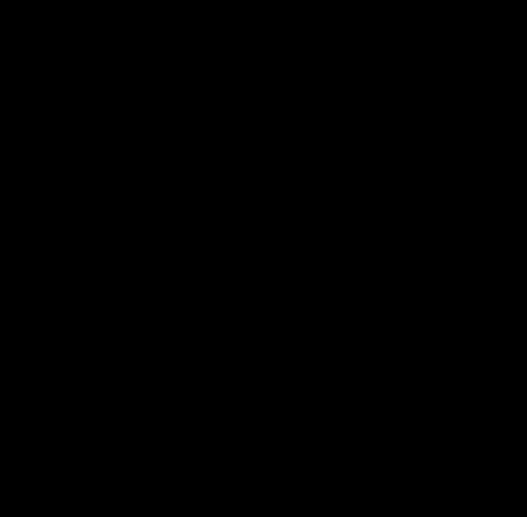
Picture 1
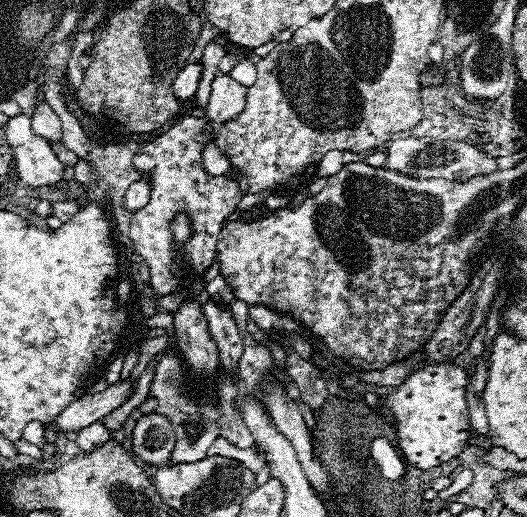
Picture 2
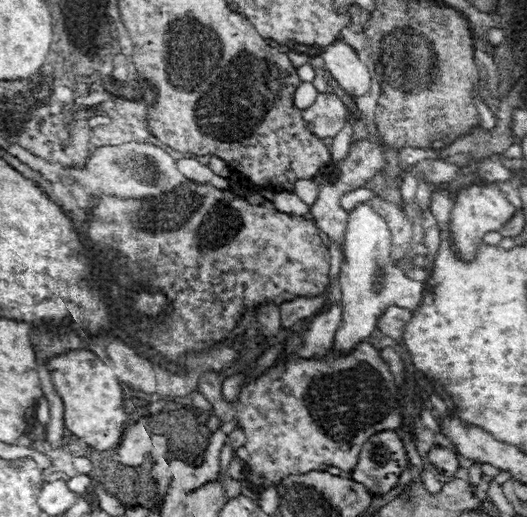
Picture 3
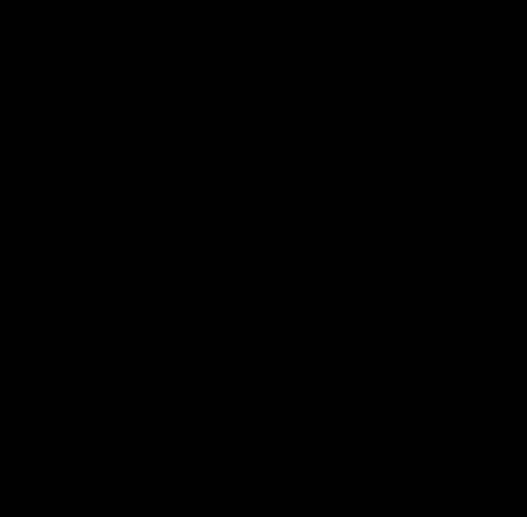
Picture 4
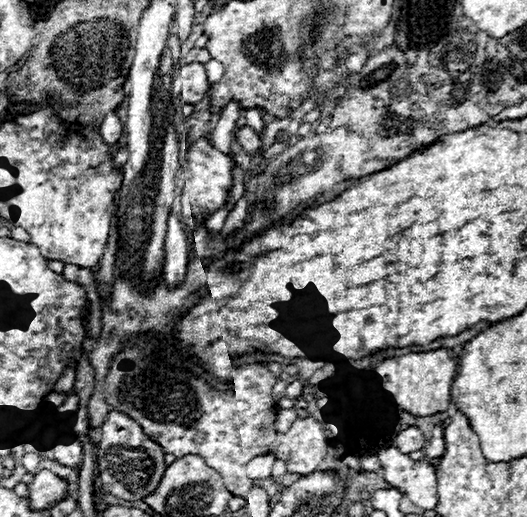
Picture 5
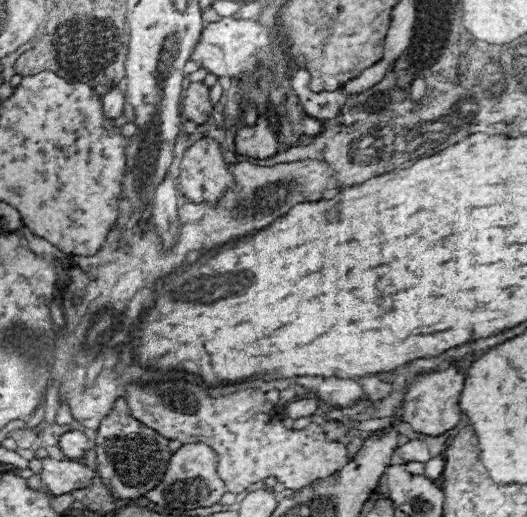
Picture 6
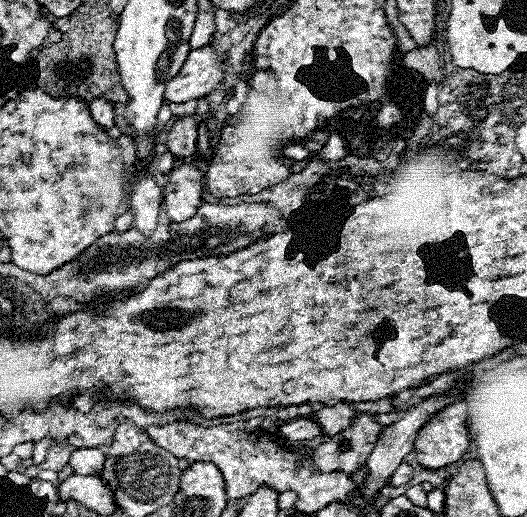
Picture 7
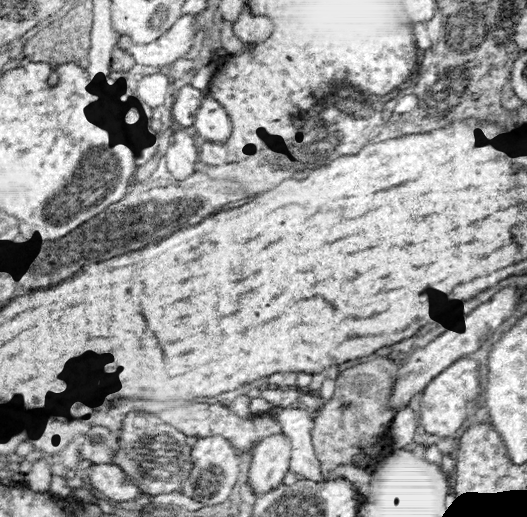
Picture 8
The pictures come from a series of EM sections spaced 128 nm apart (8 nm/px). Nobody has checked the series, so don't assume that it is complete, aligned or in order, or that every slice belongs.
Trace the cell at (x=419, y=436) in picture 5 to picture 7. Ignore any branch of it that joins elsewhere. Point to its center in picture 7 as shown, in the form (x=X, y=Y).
(x=405, y=472)

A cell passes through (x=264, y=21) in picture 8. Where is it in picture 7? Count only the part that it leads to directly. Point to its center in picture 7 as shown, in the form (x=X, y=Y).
(x=264, y=80)

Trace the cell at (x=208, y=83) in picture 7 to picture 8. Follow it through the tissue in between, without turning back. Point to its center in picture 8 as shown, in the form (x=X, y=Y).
(x=173, y=45)

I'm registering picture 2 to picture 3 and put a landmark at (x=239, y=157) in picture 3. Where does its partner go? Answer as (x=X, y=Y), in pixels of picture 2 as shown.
(x=313, y=152)

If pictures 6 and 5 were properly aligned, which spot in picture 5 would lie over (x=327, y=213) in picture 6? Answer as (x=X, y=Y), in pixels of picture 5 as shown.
(x=324, y=201)

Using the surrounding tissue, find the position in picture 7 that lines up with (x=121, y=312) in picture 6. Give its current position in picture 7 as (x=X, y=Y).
(x=101, y=335)

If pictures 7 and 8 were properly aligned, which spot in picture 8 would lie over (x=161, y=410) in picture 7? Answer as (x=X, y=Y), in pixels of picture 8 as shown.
(x=158, y=387)

